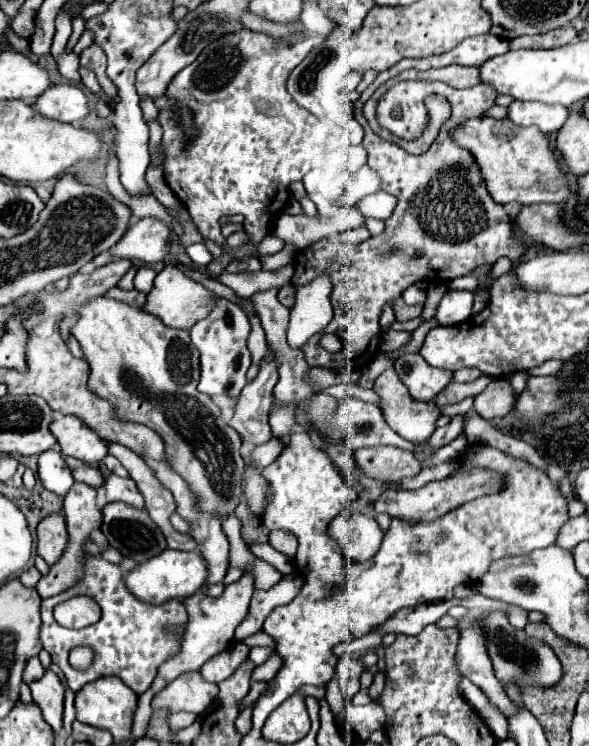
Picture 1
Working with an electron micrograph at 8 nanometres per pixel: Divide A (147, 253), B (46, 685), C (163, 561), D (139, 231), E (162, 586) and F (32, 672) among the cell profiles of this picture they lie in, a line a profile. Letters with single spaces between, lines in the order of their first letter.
A D
B
C E
F

